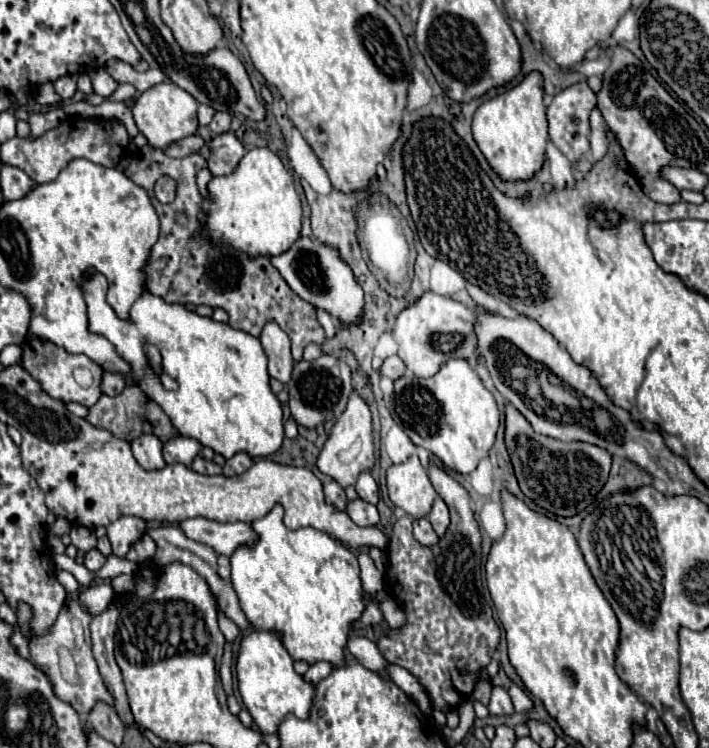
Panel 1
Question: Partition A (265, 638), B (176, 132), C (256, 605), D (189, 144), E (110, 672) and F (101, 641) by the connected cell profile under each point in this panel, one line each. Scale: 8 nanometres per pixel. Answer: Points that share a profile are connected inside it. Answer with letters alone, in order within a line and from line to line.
A
B
C
D
E F

